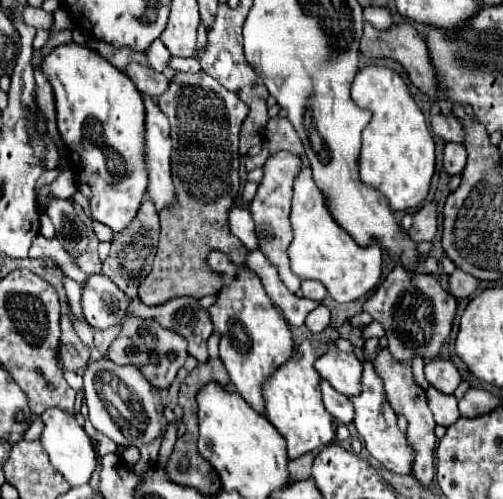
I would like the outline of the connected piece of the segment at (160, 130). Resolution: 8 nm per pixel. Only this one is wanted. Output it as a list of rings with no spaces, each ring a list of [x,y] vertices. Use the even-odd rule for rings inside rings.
[[[142,95],[146,107],[146,123],[144,123],[144,165],[148,171],[148,195],[154,199],[156,209],[170,205],[174,197],[172,177],[170,177],[170,123],[166,121],[160,107],[152,101],[150,95]]]

